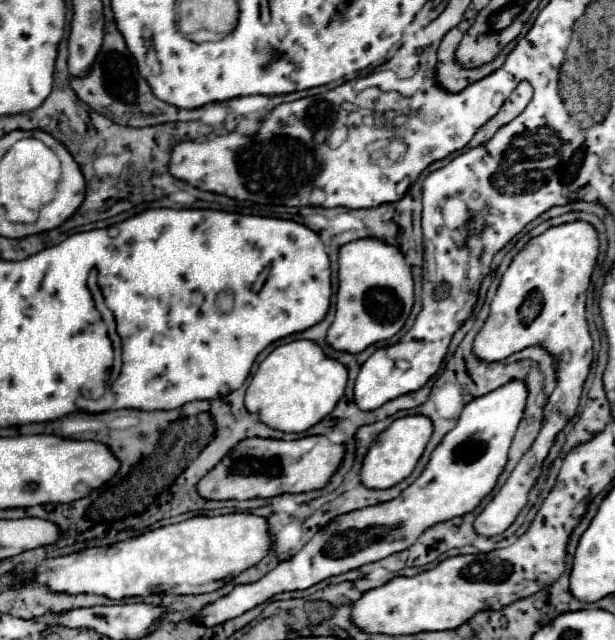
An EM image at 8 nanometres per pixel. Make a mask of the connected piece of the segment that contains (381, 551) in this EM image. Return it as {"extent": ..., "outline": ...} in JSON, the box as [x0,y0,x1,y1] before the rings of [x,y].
{"extent":[203,380,527,624],"outline":[[[511,380],[485,396],[473,398],[463,408],[457,426],[449,434],[445,434],[441,444],[433,450],[423,474],[407,490],[403,490],[399,498],[367,506],[363,510],[353,510],[351,514],[341,514],[339,518],[331,520],[303,546],[299,554],[295,554],[291,560],[281,562],[259,582],[235,586],[235,590],[227,594],[227,598],[219,598],[211,606],[205,606],[203,624],[223,624],[267,602],[275,594],[307,590],[329,576],[345,574],[365,564],[379,562],[413,546],[427,528],[473,512],[481,504],[481,500],[495,488],[497,478],[507,464],[507,452],[523,418],[527,396],[527,384],[521,380]]]}

